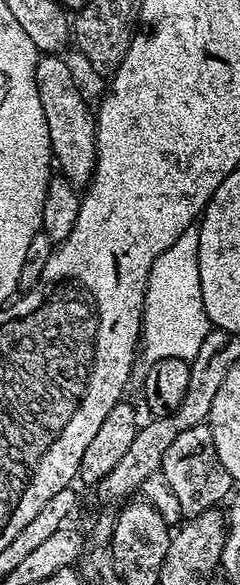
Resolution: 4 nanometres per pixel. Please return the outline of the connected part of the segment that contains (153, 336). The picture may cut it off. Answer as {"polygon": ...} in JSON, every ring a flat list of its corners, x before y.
{"polygon":[[192,227,183,230,183,234,179,234,179,238,155,258,149,271,145,283,145,310,141,314,140,359,145,359,146,365,163,358,193,360,210,330,199,286,199,234,197,228]]}

